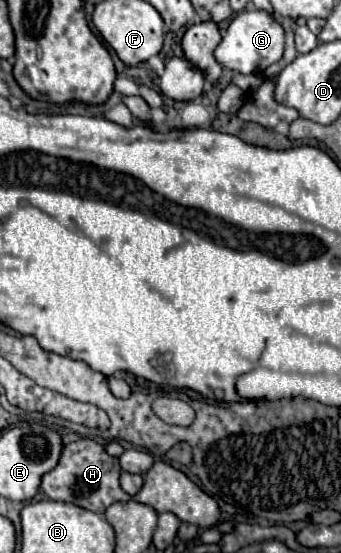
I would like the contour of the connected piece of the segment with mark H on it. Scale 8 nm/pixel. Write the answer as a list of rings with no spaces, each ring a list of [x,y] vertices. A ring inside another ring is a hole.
[[[79,439],[63,447],[59,465],[43,475],[41,489],[49,499],[73,503],[85,507],[93,513],[105,513],[105,509],[117,501],[129,501],[131,497],[119,487],[121,467],[117,457],[111,457],[99,443],[93,439]]]

